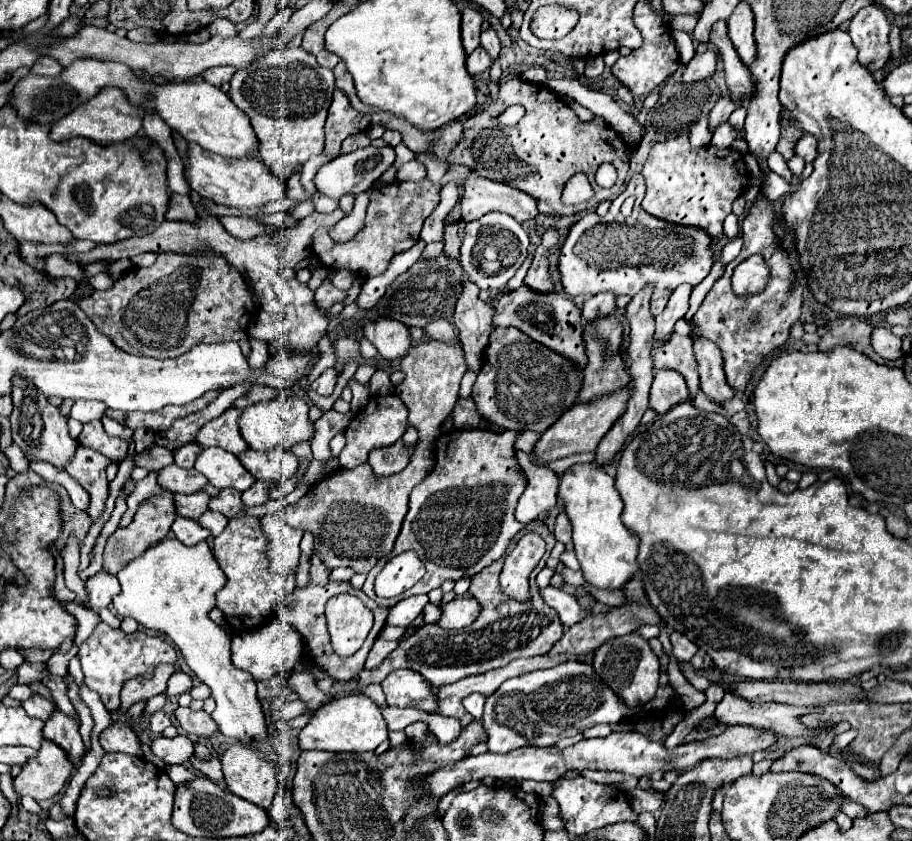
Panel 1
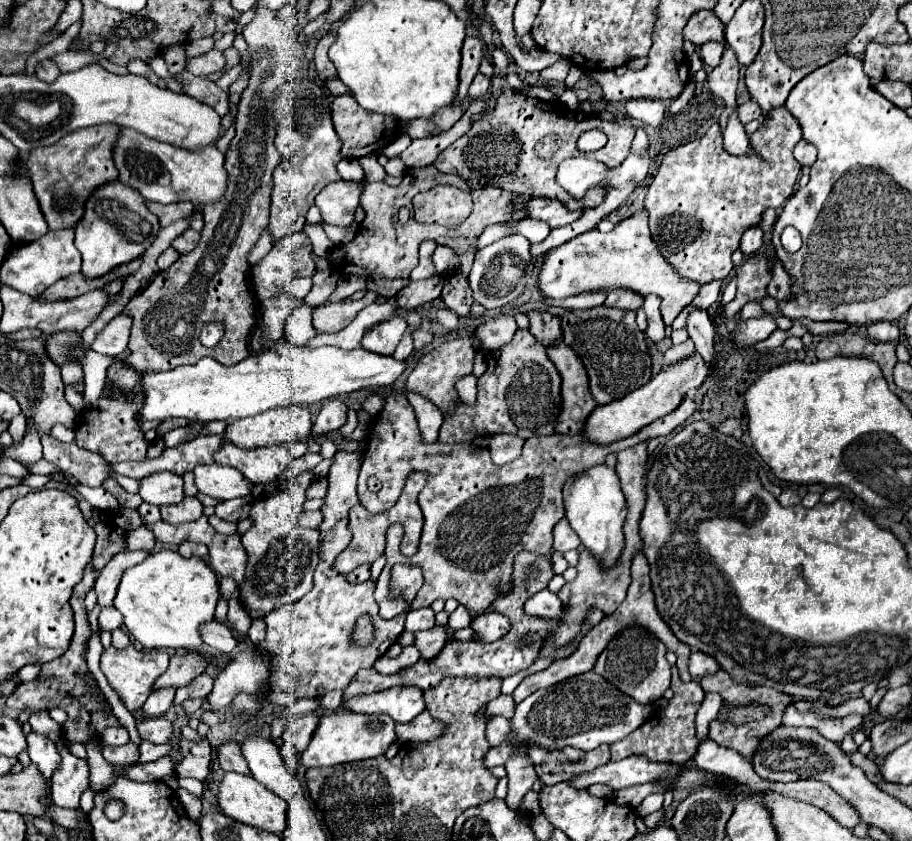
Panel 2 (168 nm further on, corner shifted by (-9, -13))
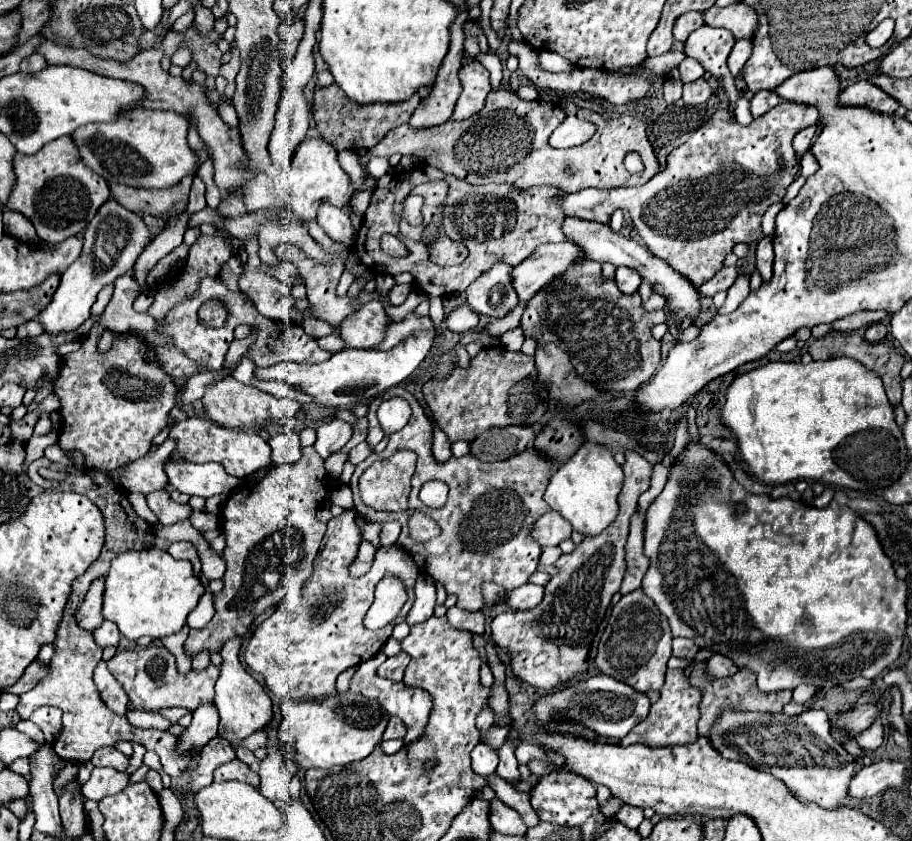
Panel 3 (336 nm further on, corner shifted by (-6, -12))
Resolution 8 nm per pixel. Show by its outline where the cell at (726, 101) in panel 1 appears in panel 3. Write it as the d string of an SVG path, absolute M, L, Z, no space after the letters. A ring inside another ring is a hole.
M760 91L752 97L750 103L752 103L752 107L750 107L752 117L760 117L760 115L768 113L772 107L776 107L780 103L780 97L774 91Z

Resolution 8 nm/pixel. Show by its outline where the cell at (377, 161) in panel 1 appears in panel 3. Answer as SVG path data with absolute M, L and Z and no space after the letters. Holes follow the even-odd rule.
M322 203L318 207L318 225L324 229L324 233L336 241L336 243L342 243L342 245L352 245L354 239L356 239L356 231L354 231L354 225L350 221L350 217L338 209L338 207L332 207L328 203Z

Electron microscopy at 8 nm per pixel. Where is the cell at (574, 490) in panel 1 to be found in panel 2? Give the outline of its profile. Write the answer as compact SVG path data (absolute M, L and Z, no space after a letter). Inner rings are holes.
M605 464L593 466L587 472L573 476L573 482L565 484L563 488L563 500L565 500L565 516L571 524L571 528L581 538L583 546L593 552L593 556L599 562L601 570L613 568L617 564L621 552L623 552L623 524L627 518L627 504L625 494L619 488L619 478L613 468L607 468Z

